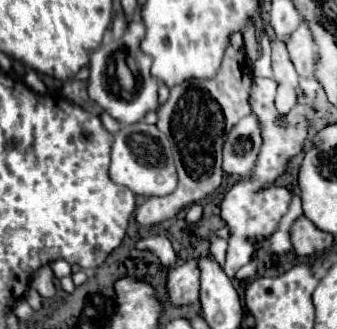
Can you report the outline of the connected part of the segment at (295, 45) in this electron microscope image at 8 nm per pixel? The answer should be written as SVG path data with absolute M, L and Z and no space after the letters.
M290 37L288 41L290 59L302 77L314 75L314 39L312 37Z

